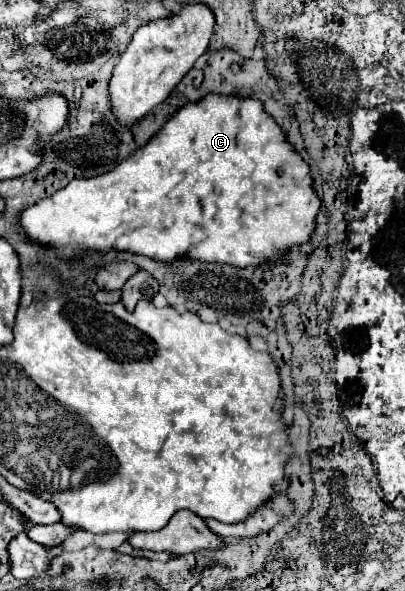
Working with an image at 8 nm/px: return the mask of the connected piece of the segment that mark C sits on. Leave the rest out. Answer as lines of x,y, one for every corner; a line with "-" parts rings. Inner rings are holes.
208,94
198,102
184,104
144,146
110,172
72,180
66,188
24,208
16,226
30,240
52,248
64,262
78,262
88,252
120,250
158,262
184,258
246,268
280,260
288,248
308,244
320,206
308,162
294,150
276,120
264,112
264,104
256,98

